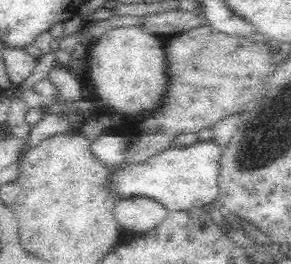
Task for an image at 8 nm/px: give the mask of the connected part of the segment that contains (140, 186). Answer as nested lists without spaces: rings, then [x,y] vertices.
[[[212,140],[198,141],[191,146],[173,146],[166,148],[144,161],[129,163],[124,161],[108,168],[109,173],[101,184],[107,193],[116,193],[120,197],[148,197],[158,203],[164,203],[165,209],[176,211],[196,207],[211,207],[217,203],[219,188],[217,181],[220,150]]]

